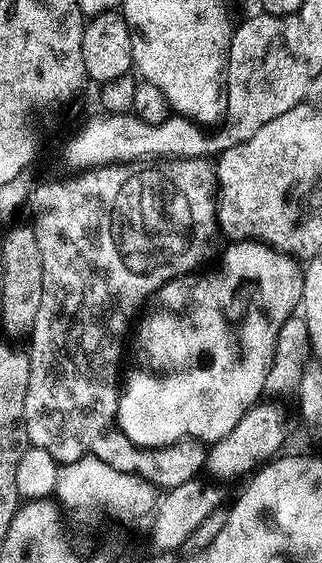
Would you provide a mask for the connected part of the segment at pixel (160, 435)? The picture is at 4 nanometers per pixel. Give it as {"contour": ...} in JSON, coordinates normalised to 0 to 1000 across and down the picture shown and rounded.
{"contour":[[[739,426],[705,437],[711,440],[699,444],[683,471],[658,485],[621,492],[596,504],[584,490],[547,492],[491,517],[472,519],[450,533],[432,602],[404,607],[398,703],[385,703],[385,718],[373,718],[373,753],[385,753],[398,774],[410,774],[410,782],[435,782],[435,789],[509,789],[509,782],[537,782],[553,789],[571,783],[581,767],[596,767],[609,774],[671,774],[680,782],[696,780],[739,753],[767,725],[823,702],[820,680],[845,638],[845,618],[857,611],[857,595],[885,568],[922,552],[944,524],[938,476],[910,456],[848,448],[842,440],[829,440],[820,433],[798,433],[792,426]]]}

